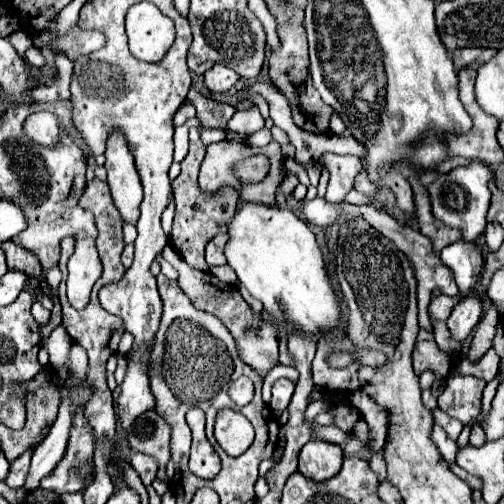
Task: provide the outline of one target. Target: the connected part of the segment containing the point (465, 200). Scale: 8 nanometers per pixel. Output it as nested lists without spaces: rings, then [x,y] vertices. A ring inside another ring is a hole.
[[[472,162],[464,168],[454,168],[448,174],[436,176],[426,188],[430,192],[432,214],[450,228],[458,228],[462,232],[464,242],[476,242],[486,230],[486,212],[490,206],[490,170],[482,162]]]

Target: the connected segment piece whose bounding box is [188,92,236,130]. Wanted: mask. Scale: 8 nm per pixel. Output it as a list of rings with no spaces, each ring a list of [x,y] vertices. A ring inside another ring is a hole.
[[[190,92],[188,100],[196,106],[196,118],[200,120],[202,128],[220,128],[226,130],[228,120],[234,114],[234,106],[224,104],[224,102],[214,102],[202,96],[200,92]]]

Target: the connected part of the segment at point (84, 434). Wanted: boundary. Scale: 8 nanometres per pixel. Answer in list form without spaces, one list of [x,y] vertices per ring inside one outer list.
[[[76,406],[72,412],[70,438],[68,438],[64,458],[40,482],[40,488],[56,492],[56,494],[82,490],[86,478],[80,474],[80,470],[82,470],[82,466],[92,466],[92,456],[94,456],[92,430],[88,430],[88,426],[86,426],[86,418],[82,414],[82,408]]]

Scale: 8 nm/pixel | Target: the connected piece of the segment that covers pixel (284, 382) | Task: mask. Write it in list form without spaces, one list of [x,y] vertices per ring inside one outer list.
[[[288,378],[276,380],[274,386],[272,386],[272,402],[270,402],[270,408],[276,414],[282,414],[288,408],[292,394],[294,394],[294,382],[290,382]]]

